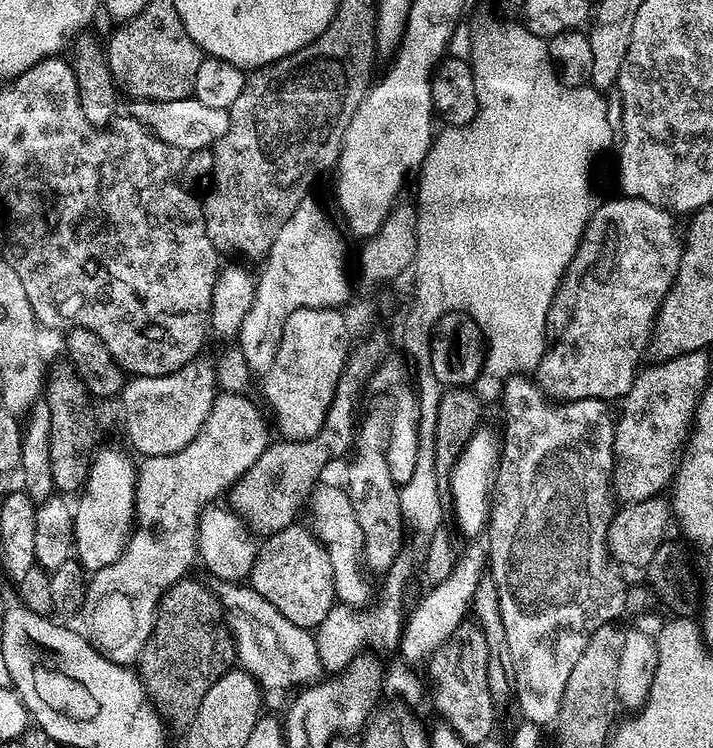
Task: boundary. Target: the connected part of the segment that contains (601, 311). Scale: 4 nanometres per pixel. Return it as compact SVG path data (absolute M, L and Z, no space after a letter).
M617 195L617 200L608 200L605 204L597 203L592 209L592 217L584 228L578 250L563 279L560 280L560 289L552 299L552 306L548 311L548 343L540 359L540 364L534 369L534 379L544 390L545 397L556 402L566 400L606 400L619 401L630 390L638 369L641 367L644 352L649 351L652 338L652 329L656 327L656 316L660 313L660 304L670 289L674 278L678 274L678 266L682 262L684 245L681 233L676 233L677 217L666 208L659 208L645 200L639 200L636 196Z

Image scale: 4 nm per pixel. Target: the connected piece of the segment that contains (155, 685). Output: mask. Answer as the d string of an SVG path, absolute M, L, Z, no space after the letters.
M193 578L176 583L160 599L156 621L146 646L140 651L138 675L148 692L148 699L169 725L187 729L206 690L237 663L236 644L224 620L224 610L213 589Z

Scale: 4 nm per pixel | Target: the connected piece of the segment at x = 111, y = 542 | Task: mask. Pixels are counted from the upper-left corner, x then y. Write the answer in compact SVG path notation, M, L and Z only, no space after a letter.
M104 448L91 457L88 477L78 492L80 501L75 501L72 517L72 543L74 556L84 570L97 572L100 568L110 566L124 553L124 547L132 537L136 519L136 469L137 465L120 448Z

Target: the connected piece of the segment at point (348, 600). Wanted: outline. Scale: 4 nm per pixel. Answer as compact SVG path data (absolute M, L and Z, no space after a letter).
M332 484L317 485L310 496L310 526L327 550L330 566L334 573L334 590L339 603L363 609L363 604L372 596L372 584L363 563L364 543L362 528L355 517L347 489Z

